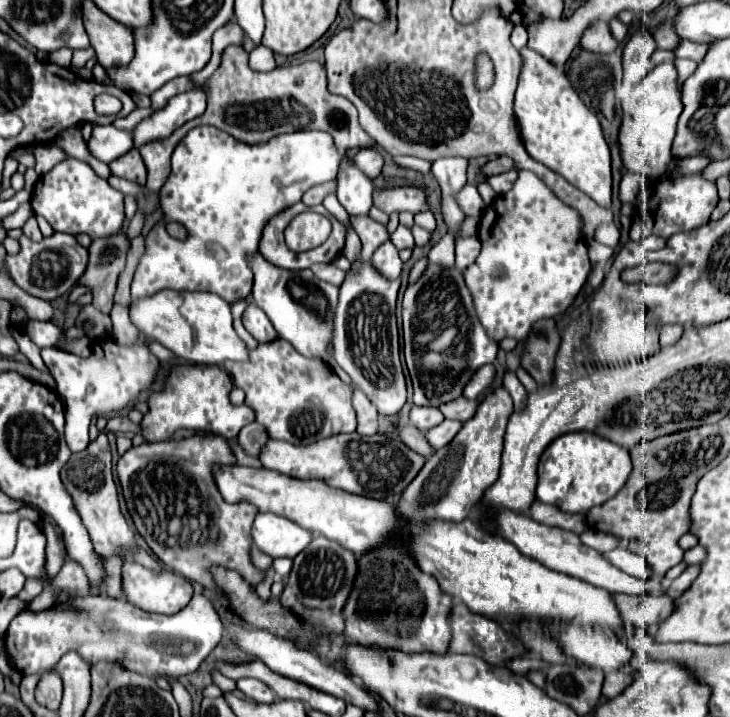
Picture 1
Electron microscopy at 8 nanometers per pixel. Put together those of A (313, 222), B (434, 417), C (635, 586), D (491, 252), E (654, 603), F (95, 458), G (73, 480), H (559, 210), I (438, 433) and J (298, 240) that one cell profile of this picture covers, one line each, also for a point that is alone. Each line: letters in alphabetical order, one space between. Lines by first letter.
A J
B
C
D H
E
F G
I

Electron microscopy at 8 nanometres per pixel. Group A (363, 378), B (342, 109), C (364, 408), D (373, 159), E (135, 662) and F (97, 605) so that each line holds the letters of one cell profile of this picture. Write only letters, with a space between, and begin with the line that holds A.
A
B
C
D
E F

